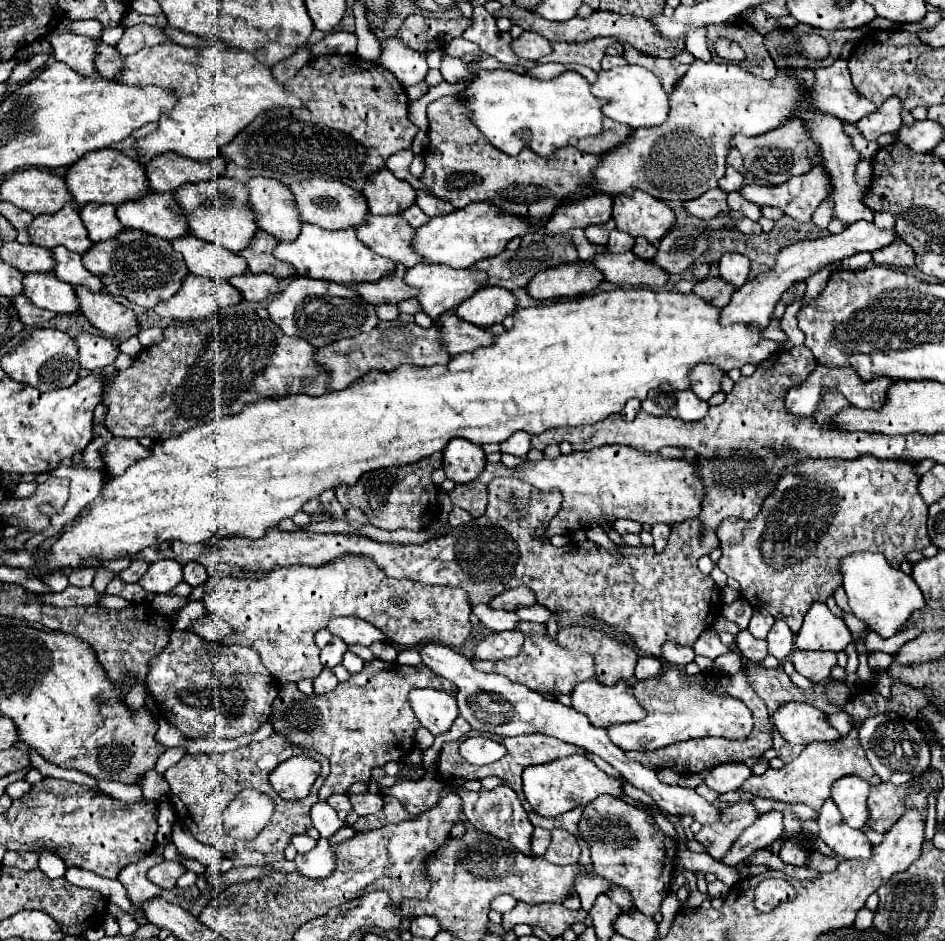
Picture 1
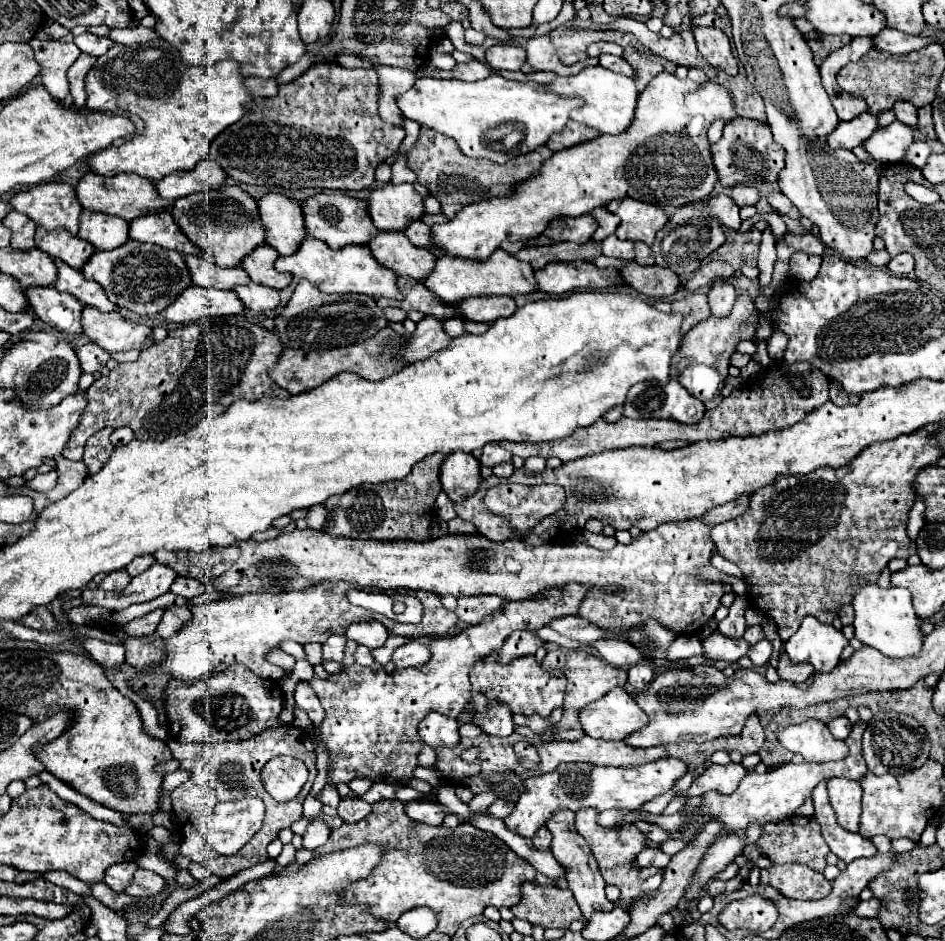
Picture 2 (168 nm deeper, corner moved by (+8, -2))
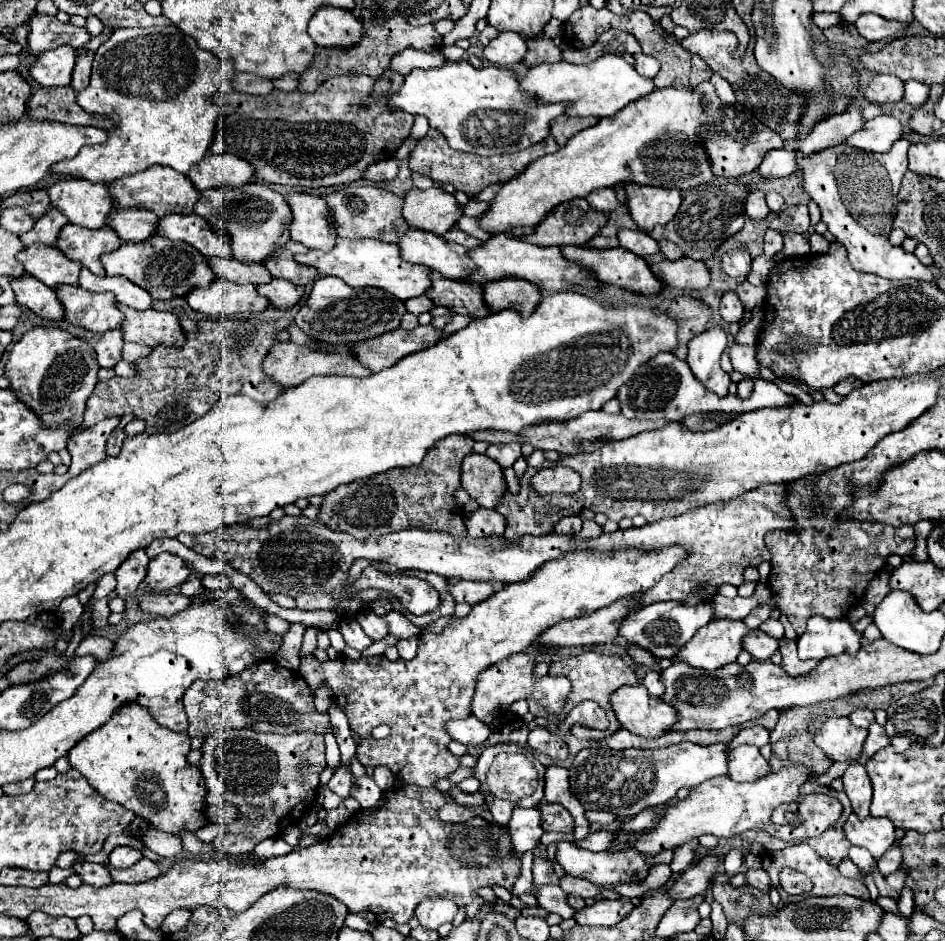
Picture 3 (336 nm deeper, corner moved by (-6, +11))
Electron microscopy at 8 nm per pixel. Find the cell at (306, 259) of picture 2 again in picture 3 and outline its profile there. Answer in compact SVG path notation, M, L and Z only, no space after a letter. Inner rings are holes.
M338 238L336 246L330 252L310 250L304 256L296 256L296 262L304 266L314 266L320 274L326 274L326 276L338 276L352 288L366 288L366 286L382 288L394 294L396 298L400 298L402 302L406 302L408 298L426 294L426 290L432 286L430 270L426 266L402 260L398 244L376 242L374 238L366 238L366 240Z

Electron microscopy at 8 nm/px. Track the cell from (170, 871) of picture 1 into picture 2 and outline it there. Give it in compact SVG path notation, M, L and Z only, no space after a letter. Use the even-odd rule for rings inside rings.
M138 869L134 875L134 881L126 889L126 893L134 895L134 897L152 897L152 895L158 895L164 887L166 887L164 877L156 875L154 871L148 871L148 869Z

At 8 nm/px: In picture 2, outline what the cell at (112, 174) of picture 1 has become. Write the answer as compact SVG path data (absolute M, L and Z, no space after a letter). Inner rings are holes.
M86 171L74 189L76 189L78 203L84 209L100 211L106 215L116 215L126 221L132 221L140 215L150 213L150 211L162 211L162 209L172 207L172 201L166 201L156 193L154 183L150 183L150 179L144 179L134 173L118 173L118 175L108 177L108 175L100 175L94 171Z

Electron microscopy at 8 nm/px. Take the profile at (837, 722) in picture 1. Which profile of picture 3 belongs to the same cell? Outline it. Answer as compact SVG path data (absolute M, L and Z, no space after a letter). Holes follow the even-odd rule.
M854 710L850 714L850 720L852 720L852 724L856 724L860 728L868 728L874 722L874 712L872 710Z

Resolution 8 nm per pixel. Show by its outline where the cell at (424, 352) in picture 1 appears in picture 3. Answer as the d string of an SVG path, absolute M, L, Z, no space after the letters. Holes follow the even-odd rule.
M278 342L278 344L272 344L272 348L268 350L268 354L262 362L262 370L280 388L298 386L310 376L332 376L332 374L356 376L356 378L370 376L370 370L360 366L360 362L356 362L356 358L352 356L352 352L346 344L336 346L336 352L332 352L332 354L324 354L324 352L312 352L304 346L296 346L294 342Z

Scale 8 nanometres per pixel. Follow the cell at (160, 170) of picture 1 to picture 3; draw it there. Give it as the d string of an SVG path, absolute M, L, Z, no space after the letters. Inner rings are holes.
M206 154L192 170L188 178L198 190L230 186L240 188L254 180L254 166L232 154Z

